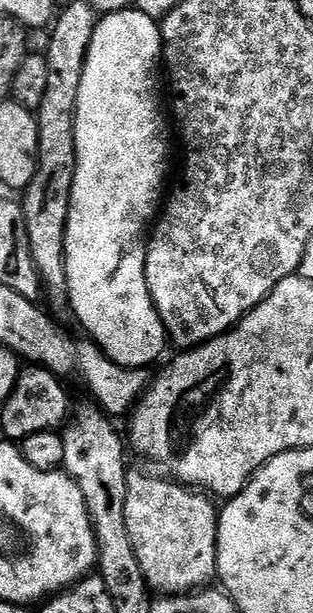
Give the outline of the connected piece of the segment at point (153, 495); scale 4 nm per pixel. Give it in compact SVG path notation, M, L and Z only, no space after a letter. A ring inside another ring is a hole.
M129 470L128 488L126 489L126 529L142 565L149 588L161 596L187 595L209 586L211 579L217 578L218 565L218 507L207 494L193 489L171 478L159 479L156 475L147 475L144 471Z

